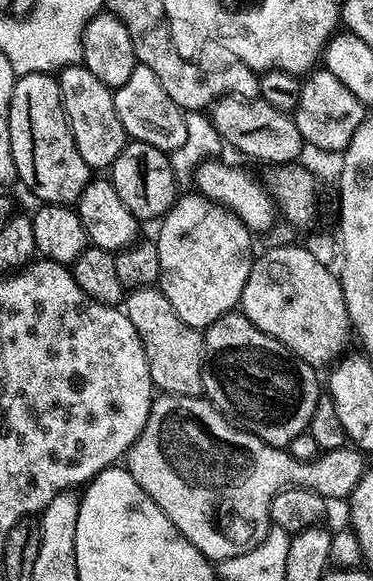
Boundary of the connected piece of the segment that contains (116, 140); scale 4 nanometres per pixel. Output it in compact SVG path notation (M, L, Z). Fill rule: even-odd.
M83 63L71 64L69 68L61 68L58 73L60 82L60 101L68 119L70 130L74 134L74 146L78 146L78 154L82 154L82 162L90 170L96 168L111 169L113 162L122 154L130 137L125 132L122 122L118 122L118 110L114 110L113 89L108 88L90 74Z

